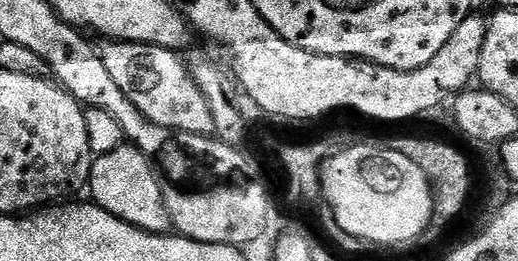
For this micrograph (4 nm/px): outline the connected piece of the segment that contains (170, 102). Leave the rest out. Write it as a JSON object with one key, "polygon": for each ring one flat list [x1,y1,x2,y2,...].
{"polygon":[[103,44,106,45,101,45,100,53,105,69,144,117,172,132,191,132,197,136,208,136,214,132,212,110,204,94,200,94,200,86,196,86,185,59,181,55,178,57,177,51,157,48,155,44]]}

